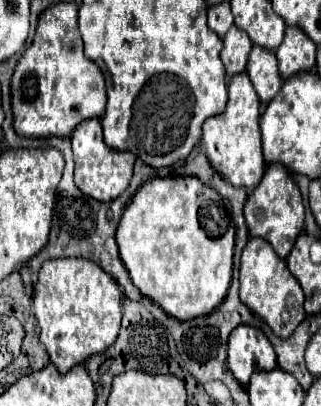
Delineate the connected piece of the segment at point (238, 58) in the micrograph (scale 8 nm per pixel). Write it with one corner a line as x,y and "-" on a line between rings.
233,26
225,34
223,50
221,50
221,62
223,62
223,66
225,66
229,76
239,74
239,72
245,70
251,46
253,46
251,38
245,34
245,30
241,30
237,26

